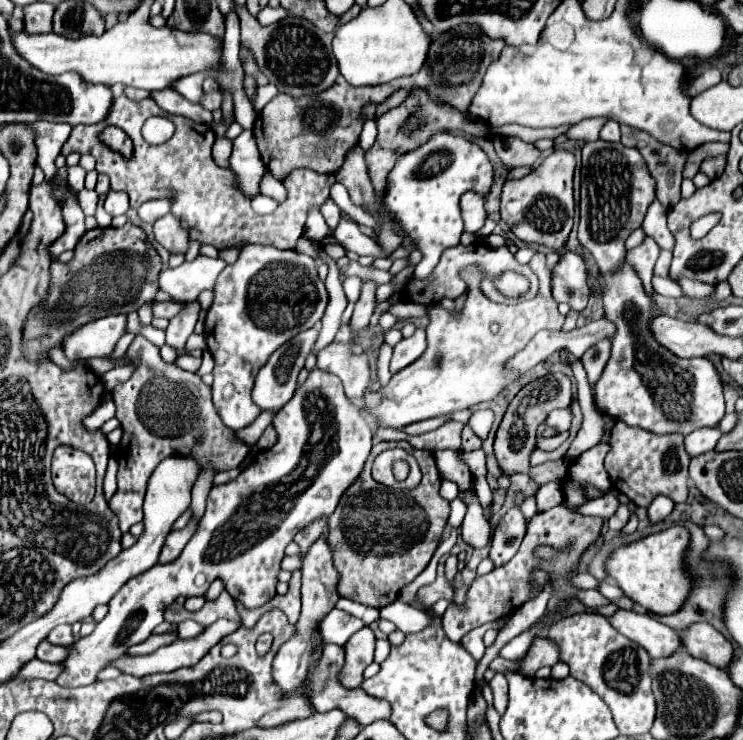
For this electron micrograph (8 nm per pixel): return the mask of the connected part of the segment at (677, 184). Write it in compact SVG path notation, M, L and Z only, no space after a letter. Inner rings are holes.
M621 124L621 134L623 144L637 148L643 154L657 182L657 200L663 202L665 208L677 204L677 200L681 200L681 170L685 164L685 152L669 148L667 144L655 140L651 134L627 124Z

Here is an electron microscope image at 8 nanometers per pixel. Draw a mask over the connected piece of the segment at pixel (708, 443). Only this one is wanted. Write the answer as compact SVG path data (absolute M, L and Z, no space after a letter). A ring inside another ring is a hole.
M699 428L697 432L691 432L689 436L685 436L685 450L689 452L689 456L705 454L715 448L719 438L721 438L719 428Z

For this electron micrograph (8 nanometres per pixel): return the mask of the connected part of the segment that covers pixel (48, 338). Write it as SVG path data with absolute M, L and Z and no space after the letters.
M127 222L121 228L97 226L87 230L75 246L73 260L67 264L55 260L51 264L49 298L33 308L25 322L25 356L37 362L41 356L47 356L51 346L59 346L73 328L107 314L129 314L147 302L155 302L159 272L161 258L149 244L143 228Z

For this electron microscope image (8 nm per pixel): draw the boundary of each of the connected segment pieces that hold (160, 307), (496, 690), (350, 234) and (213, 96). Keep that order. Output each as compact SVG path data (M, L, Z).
M155 302L153 304L153 318L171 318L175 312L179 312L183 308L183 304L177 302Z
M493 676L491 682L489 682L491 690L493 690L493 704L495 704L495 710L499 714L505 712L505 706L507 706L507 680L505 676Z
M341 218L341 224L339 224L337 230L333 232L333 238L335 238L345 250L357 252L357 254L361 254L361 256L363 256L363 254L375 254L375 256L381 254L379 244L377 244L373 238L361 234L355 222L349 222L349 220L343 220L343 218Z
M217 90L217 92L211 92L211 94L203 94L201 100L199 100L199 104L201 104L203 108L207 108L207 110L219 108L219 104L221 104L221 92Z

